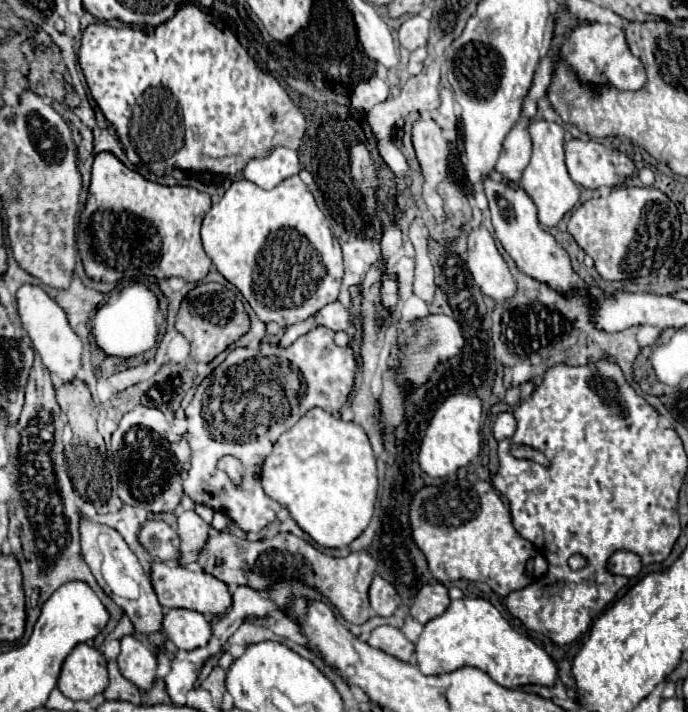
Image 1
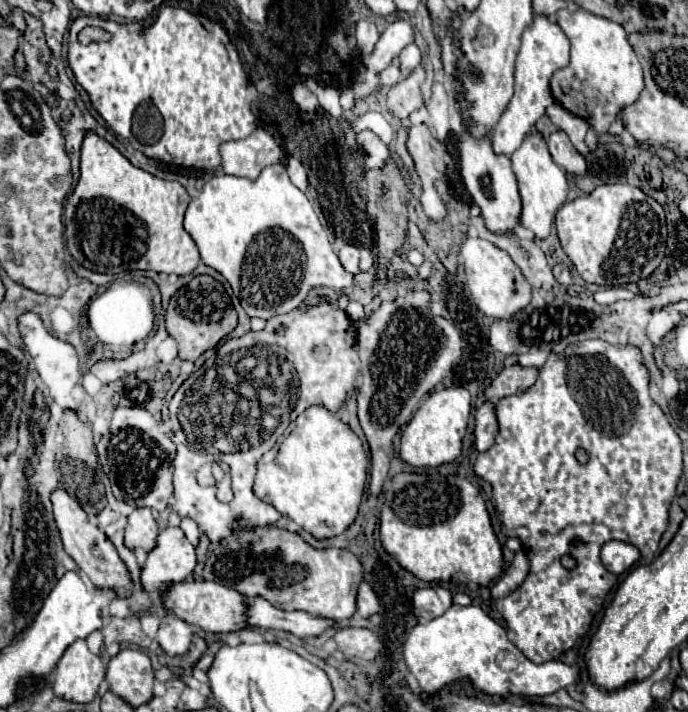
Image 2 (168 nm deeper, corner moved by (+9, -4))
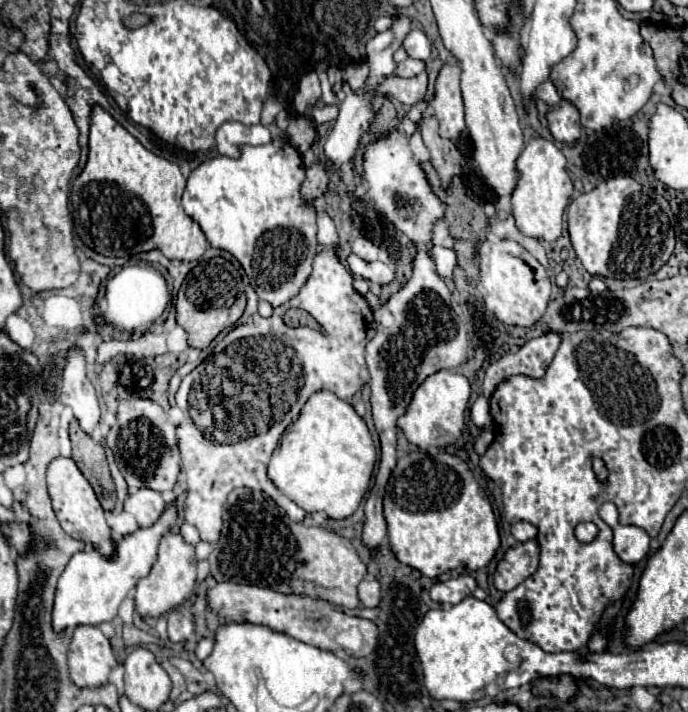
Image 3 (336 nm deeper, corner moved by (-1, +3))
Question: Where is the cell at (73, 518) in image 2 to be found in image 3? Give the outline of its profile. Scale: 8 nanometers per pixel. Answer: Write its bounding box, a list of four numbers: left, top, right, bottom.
[48,457,114,557]

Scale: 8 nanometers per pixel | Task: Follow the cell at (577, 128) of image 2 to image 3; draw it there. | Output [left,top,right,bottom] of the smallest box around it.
[536,81,562,107]

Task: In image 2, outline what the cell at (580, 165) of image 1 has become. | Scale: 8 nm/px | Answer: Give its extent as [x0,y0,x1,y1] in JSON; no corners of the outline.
[548,130,586,174]

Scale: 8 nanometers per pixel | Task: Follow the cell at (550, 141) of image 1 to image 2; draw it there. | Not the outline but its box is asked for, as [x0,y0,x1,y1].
[512,134,568,240]

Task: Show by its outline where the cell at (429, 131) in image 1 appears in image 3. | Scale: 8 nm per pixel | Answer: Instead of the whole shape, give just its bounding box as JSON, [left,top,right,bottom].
[418,117,462,189]

